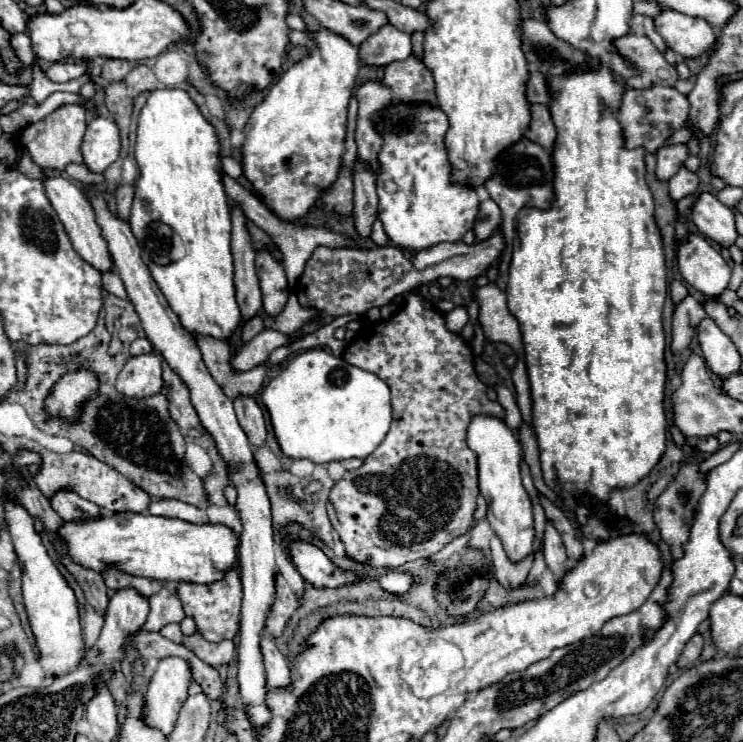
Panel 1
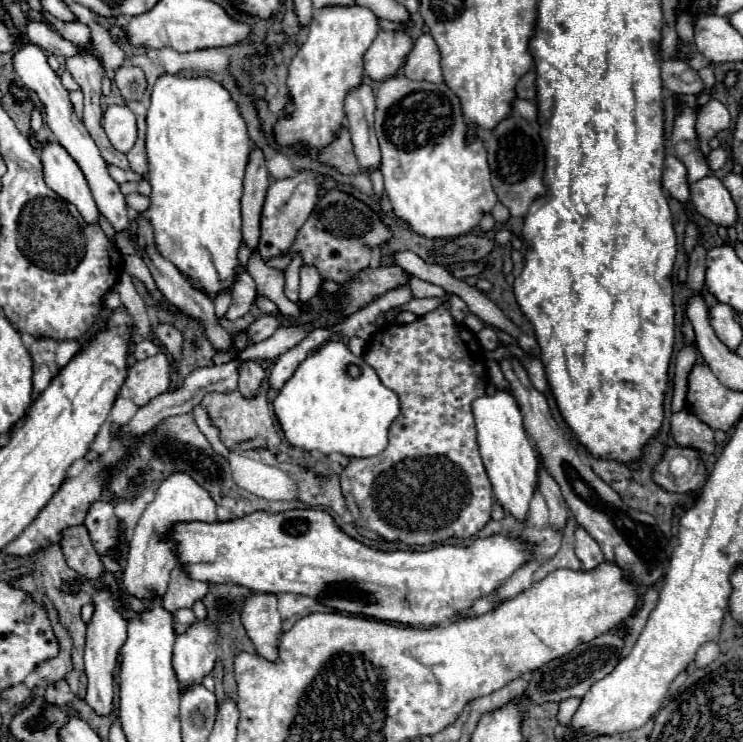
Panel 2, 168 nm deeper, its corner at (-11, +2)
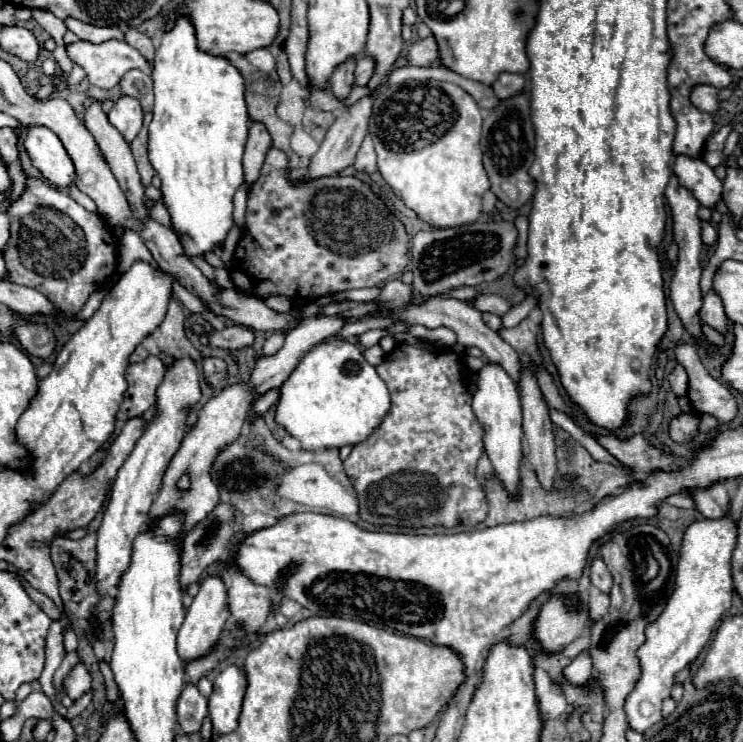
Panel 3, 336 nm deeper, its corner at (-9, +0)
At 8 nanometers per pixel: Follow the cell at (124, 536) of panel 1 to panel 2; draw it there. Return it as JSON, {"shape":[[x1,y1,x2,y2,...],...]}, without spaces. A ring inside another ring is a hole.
{"shape":[[299,508,283,514,253,512,227,522,179,522,171,528,169,540,175,544,179,566,193,580,239,584,253,592,305,594,331,606,333,610,351,610,353,614,409,626,433,626,453,622,455,612,471,606,473,600,493,592,529,560,531,552,531,548,521,540,511,540,499,534,477,538,471,548,439,544,427,552,383,552,367,548,361,542,349,538,325,510,315,508]]}

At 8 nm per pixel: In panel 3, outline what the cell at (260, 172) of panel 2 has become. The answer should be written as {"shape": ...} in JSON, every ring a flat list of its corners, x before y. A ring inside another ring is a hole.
{"shape":[[249,122,249,138,245,144,243,168,245,168,245,182,251,186,257,180,257,174,265,162,265,154,271,148,269,130,261,122]]}

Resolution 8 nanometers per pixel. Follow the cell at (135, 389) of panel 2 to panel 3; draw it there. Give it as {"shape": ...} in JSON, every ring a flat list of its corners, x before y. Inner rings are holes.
{"shape":[[147,356,143,362,129,364,125,380,129,384,121,412,129,418,143,416,155,404,155,390,165,376,165,364,159,356]]}

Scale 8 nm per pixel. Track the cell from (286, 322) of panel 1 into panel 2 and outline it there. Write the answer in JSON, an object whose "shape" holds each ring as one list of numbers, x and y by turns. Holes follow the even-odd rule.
{"shape":[[265,314,261,316,259,320,255,320,251,326,249,326,249,336,251,336,251,342,261,342,265,338,269,338,277,328,281,326,279,318,277,316,271,316,271,314]]}

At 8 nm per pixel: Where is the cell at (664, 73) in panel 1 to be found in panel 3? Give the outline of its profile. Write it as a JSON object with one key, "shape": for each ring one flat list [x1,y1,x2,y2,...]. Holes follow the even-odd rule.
{"shape":[[695,86,693,94,691,94,691,102,707,114,715,114,719,108,719,100,717,100,719,90,713,86]]}

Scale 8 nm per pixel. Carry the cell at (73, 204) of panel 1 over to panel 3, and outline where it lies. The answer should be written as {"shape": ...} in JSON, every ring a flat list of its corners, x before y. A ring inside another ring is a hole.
{"shape":[[31,126,23,136,31,164,57,188,67,190,73,182,73,162,55,132,45,126]]}

